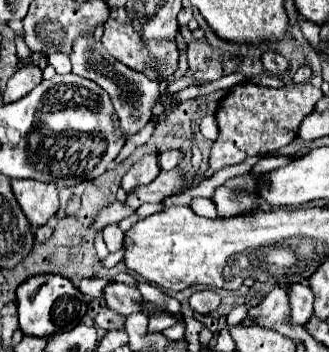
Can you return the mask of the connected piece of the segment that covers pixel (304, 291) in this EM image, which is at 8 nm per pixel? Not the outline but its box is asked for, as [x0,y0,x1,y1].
[289,283,313,325]

